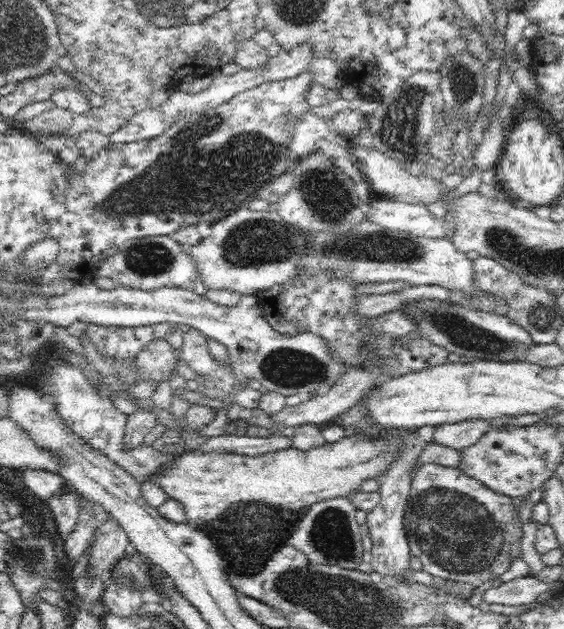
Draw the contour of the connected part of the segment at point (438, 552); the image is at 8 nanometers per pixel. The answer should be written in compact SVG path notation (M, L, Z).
M423 463L412 475L410 498L404 517L404 530L411 553L421 560L422 571L463 587L479 587L485 581L505 573L512 561L521 558L521 527L524 523L519 518L515 504L509 496L493 491L458 467Z

